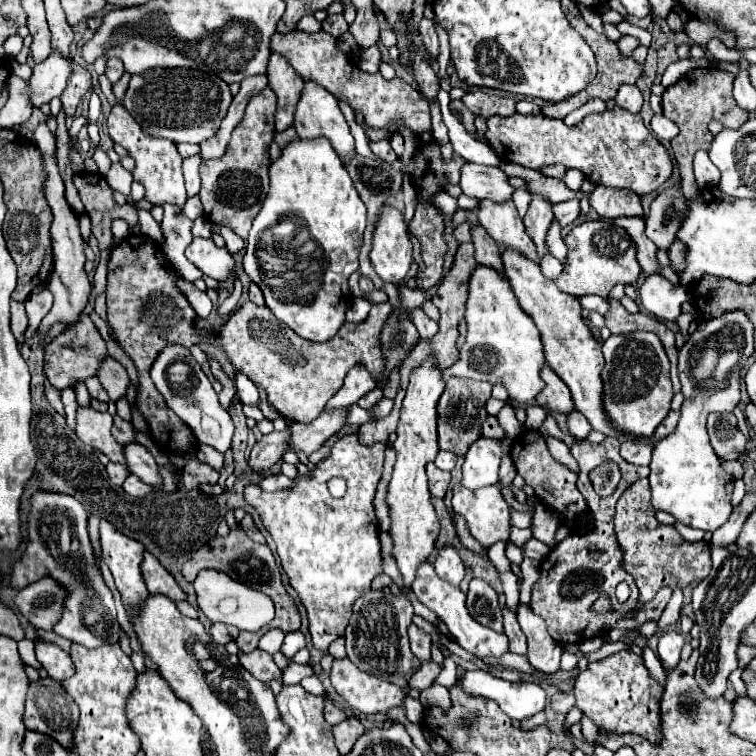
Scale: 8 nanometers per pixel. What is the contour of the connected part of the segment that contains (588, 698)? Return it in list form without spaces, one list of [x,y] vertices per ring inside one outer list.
[[[619,651],[615,655],[609,655],[607,659],[589,663],[589,667],[577,677],[575,683],[575,705],[595,721],[599,729],[607,729],[609,733],[637,733],[641,737],[647,737],[649,741],[659,741],[663,737],[659,729],[659,701],[663,697],[665,685],[657,683],[649,669],[643,663],[643,657],[635,655],[633,651]]]

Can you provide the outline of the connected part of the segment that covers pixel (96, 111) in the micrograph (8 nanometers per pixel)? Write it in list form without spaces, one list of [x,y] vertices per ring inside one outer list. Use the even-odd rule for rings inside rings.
[[[92,92],[91,98],[89,101],[89,113],[87,117],[87,123],[96,123],[101,114],[101,101],[97,93]]]

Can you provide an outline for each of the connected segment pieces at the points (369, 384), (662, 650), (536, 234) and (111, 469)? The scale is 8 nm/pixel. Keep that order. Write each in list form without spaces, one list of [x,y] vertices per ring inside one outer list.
[[[355,365],[353,369],[349,369],[343,387],[337,391],[335,397],[331,397],[327,407],[345,407],[345,405],[349,407],[355,401],[359,401],[359,397],[363,397],[373,387],[375,387],[375,381],[373,381],[371,373],[367,373],[367,369],[363,369],[363,365]]]
[[[667,631],[659,639],[659,659],[663,667],[675,667],[679,663],[681,649],[685,645],[685,637],[679,631]]]
[[[533,195],[533,201],[529,205],[529,211],[527,215],[523,217],[523,223],[527,227],[527,235],[533,239],[533,243],[537,245],[537,253],[539,257],[543,257],[547,253],[547,247],[545,247],[545,235],[549,231],[549,225],[551,225],[551,219],[553,219],[553,203],[547,199],[547,197],[541,197],[541,195]]]
[[[109,463],[107,465],[107,473],[109,473],[109,479],[115,485],[121,485],[127,479],[127,475],[129,475],[129,471],[125,469],[125,465],[119,465],[119,463]]]

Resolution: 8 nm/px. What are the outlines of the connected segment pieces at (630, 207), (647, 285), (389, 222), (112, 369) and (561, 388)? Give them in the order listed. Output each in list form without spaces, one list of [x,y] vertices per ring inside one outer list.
[[[597,185],[589,195],[589,203],[603,219],[643,215],[639,195],[627,189],[611,189],[605,185]]]
[[[649,275],[639,287],[639,299],[647,313],[659,319],[677,321],[681,315],[681,305],[689,299],[689,289],[683,285],[673,285],[663,275]]]
[[[385,205],[373,233],[371,263],[377,275],[389,283],[401,283],[409,275],[413,263],[413,247],[401,211]]]
[[[109,357],[109,361],[103,361],[103,365],[99,367],[99,375],[97,377],[101,379],[101,383],[107,389],[107,393],[109,393],[113,403],[127,395],[129,375],[127,375],[125,367],[121,363],[117,363],[115,359]]]
[[[545,367],[541,371],[541,377],[545,381],[545,389],[537,395],[537,403],[553,413],[569,415],[575,411],[569,387],[551,371],[551,367]]]

